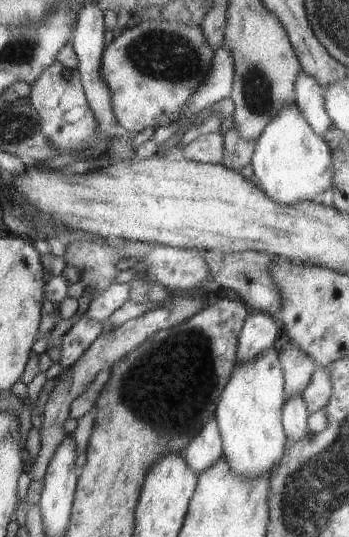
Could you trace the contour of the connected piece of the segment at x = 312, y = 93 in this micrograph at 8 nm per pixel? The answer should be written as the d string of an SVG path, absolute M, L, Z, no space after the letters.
M299 72L295 80L294 100L295 104L311 130L324 137L329 127L332 126L331 119L327 116L325 98L323 98L323 87L307 72Z

